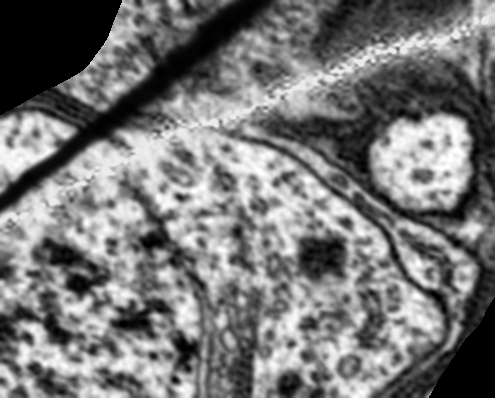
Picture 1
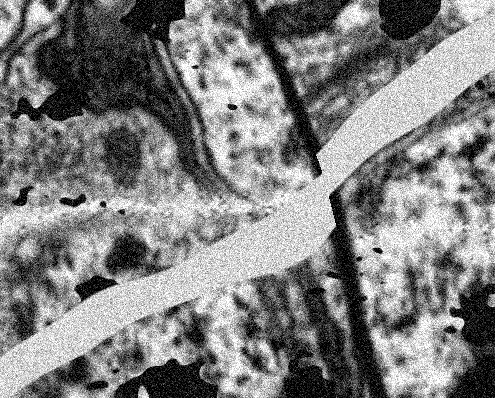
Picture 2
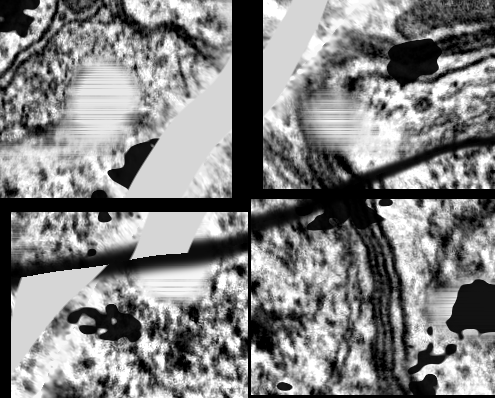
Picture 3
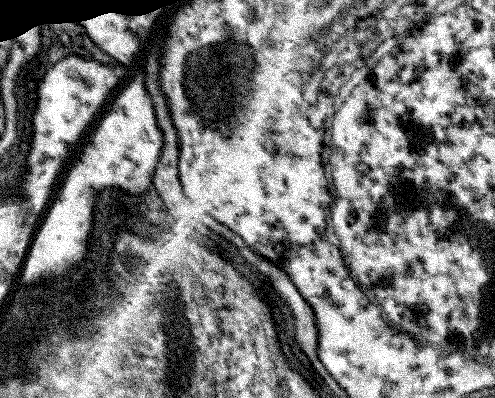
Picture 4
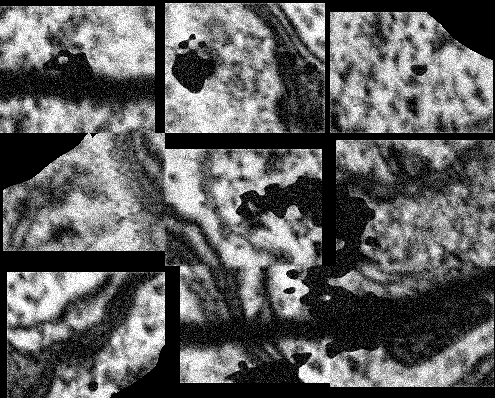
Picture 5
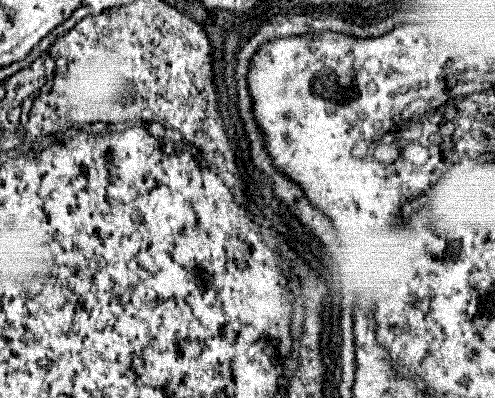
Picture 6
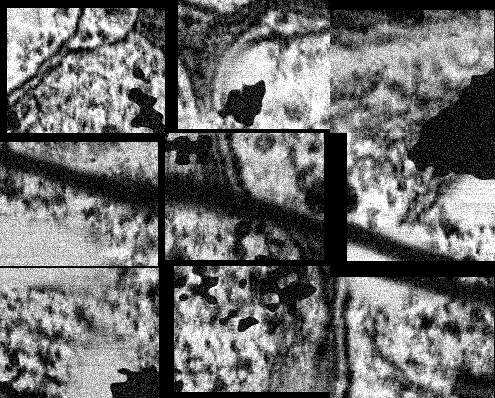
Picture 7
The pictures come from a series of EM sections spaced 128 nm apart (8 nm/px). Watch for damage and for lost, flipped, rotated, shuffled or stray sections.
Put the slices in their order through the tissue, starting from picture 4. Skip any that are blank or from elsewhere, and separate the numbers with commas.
4, 1, 2, 5, 7, 6, 3

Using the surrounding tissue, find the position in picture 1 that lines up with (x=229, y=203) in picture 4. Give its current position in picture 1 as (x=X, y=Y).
(x=228, y=144)

